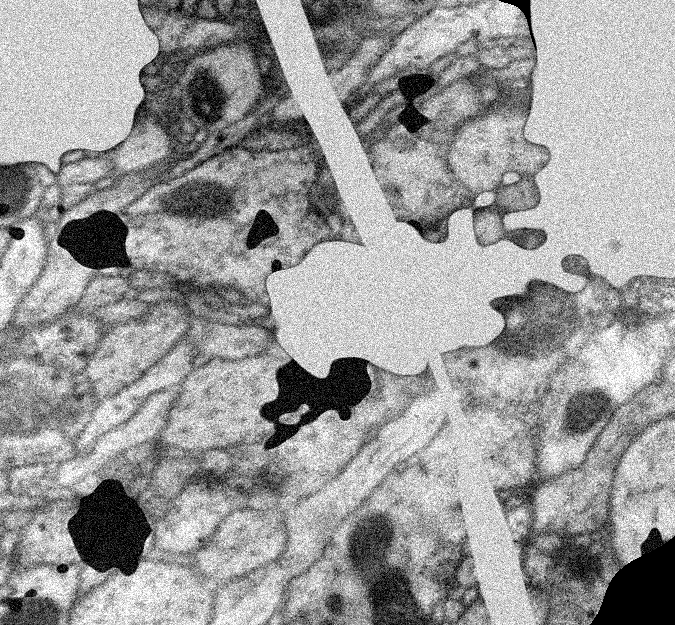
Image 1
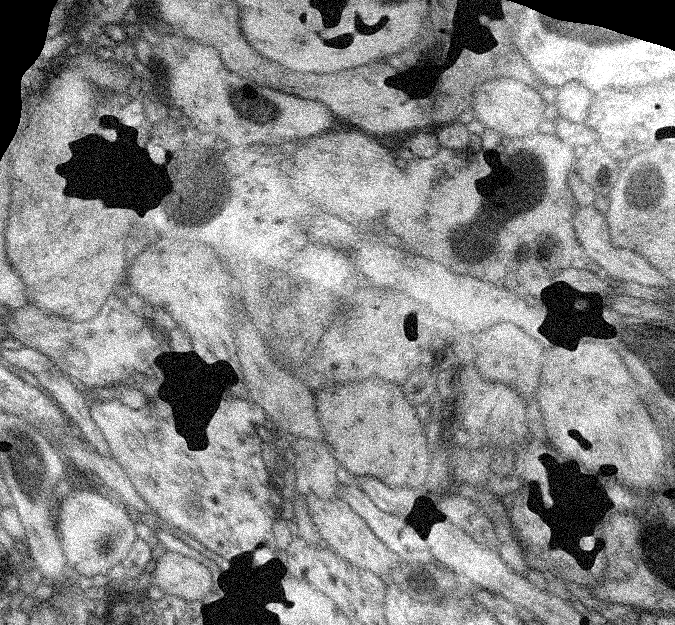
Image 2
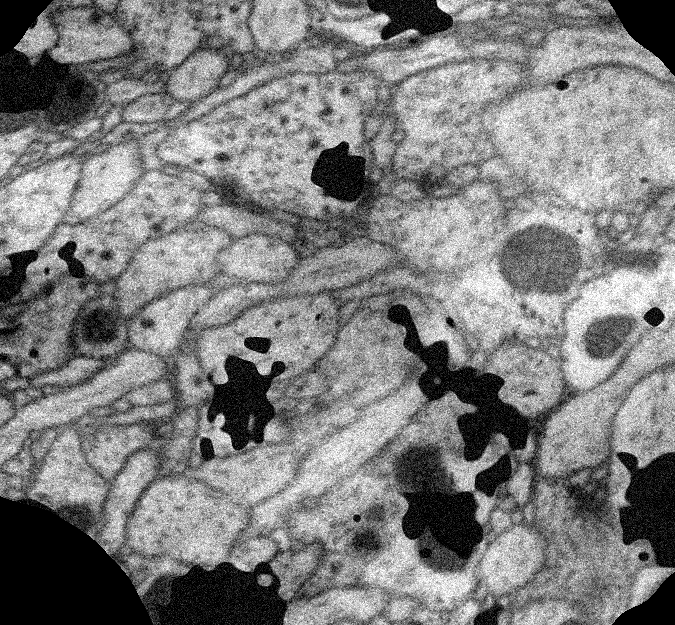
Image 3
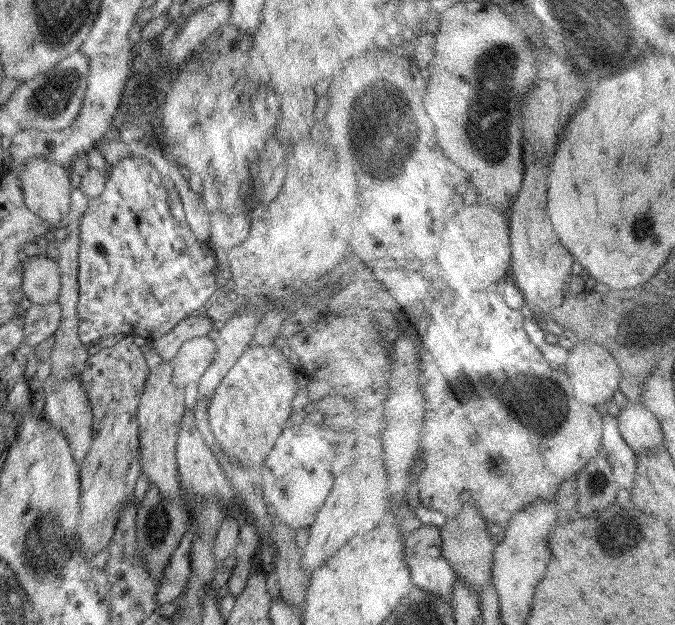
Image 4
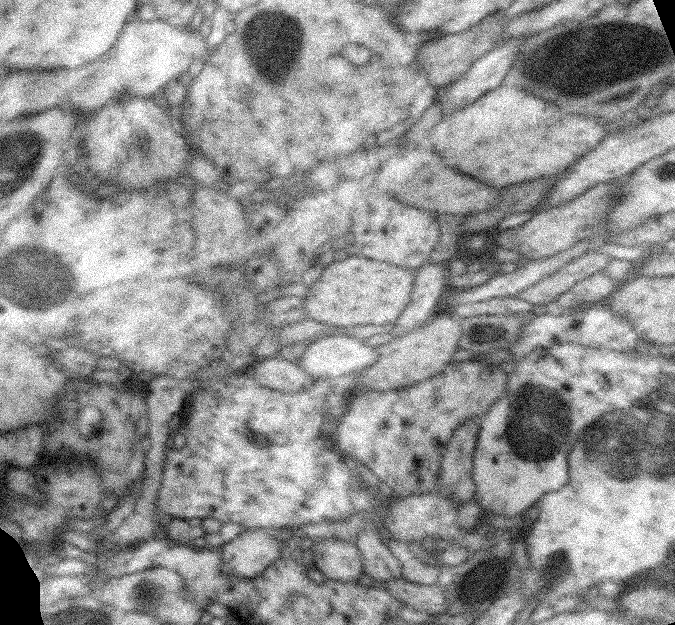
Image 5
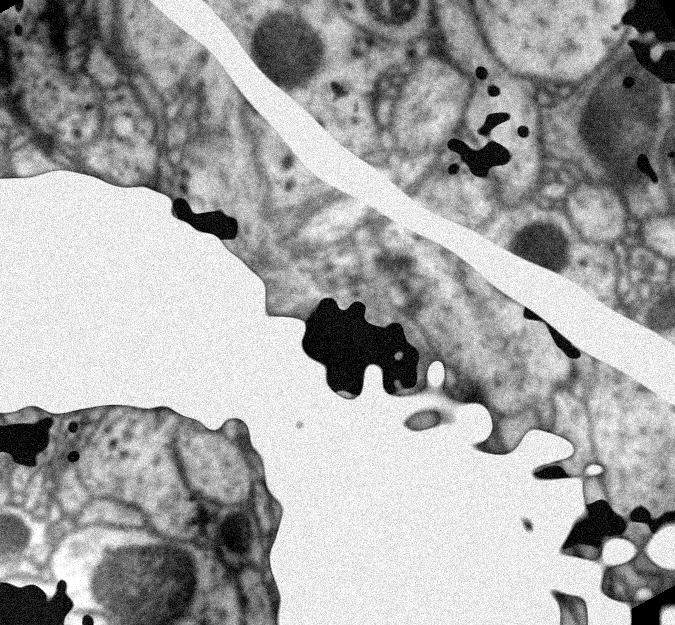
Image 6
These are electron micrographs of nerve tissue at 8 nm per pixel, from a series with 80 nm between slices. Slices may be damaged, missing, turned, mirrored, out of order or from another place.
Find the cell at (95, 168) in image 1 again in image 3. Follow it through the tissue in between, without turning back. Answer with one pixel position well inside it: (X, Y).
(124, 91)

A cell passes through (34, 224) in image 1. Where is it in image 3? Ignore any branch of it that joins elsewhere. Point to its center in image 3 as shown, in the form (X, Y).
(19, 217)

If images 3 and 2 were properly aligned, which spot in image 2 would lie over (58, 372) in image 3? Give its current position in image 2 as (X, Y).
(496, 612)

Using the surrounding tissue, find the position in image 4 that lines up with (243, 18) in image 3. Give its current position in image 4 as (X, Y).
(19, 205)

